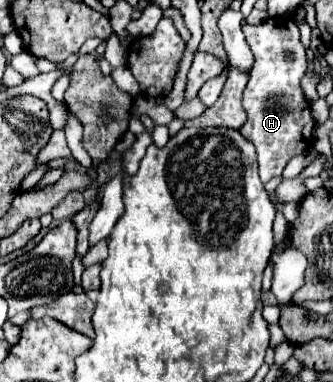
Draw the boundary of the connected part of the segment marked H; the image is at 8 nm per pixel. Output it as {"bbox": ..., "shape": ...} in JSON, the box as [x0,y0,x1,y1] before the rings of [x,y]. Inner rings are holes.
{"bbox":[241,17,315,181],"shape":[[[267,17],[259,25],[243,23],[245,39],[255,55],[255,65],[249,75],[249,83],[243,91],[243,107],[247,111],[247,123],[241,127],[241,135],[245,135],[257,149],[259,175],[261,181],[281,175],[287,161],[303,151],[307,151],[313,143],[315,123],[311,119],[309,103],[301,91],[301,77],[309,67],[309,59],[305,47],[299,39],[299,27],[293,17]],[[285,51],[295,55],[293,61],[285,61]]]}

